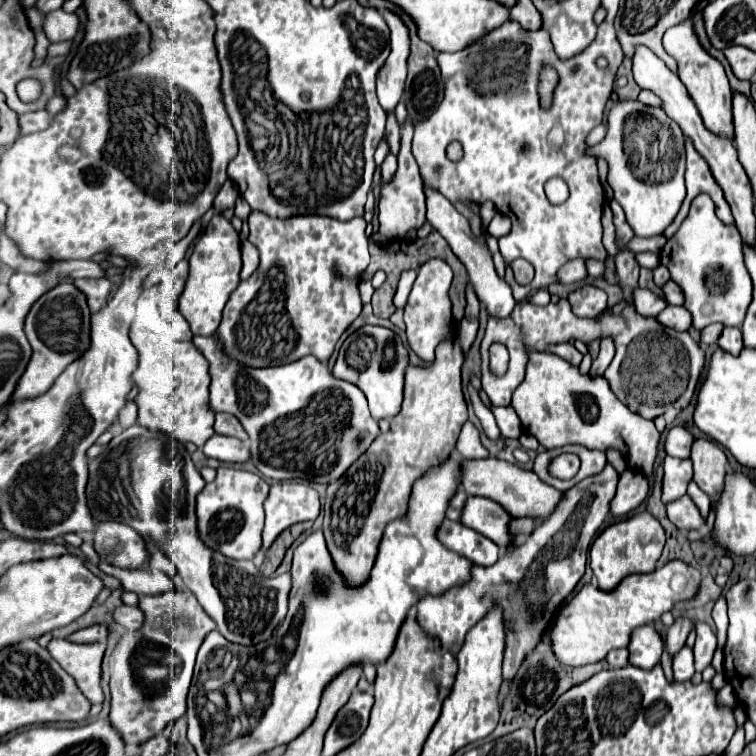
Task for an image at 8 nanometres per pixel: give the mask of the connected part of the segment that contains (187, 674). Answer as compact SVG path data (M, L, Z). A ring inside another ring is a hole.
M186 589L164 595L140 595L138 607L146 613L146 625L134 633L126 633L118 641L110 679L110 725L126 745L136 747L164 731L168 723L186 715L186 697L200 641L204 641L208 631L216 629L214 621Z

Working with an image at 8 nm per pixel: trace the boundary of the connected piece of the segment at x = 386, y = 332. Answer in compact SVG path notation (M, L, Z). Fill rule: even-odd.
M364 325L344 341L332 373L340 379L358 385L368 397L372 417L380 421L380 419L392 419L396 417L396 413L400 413L404 399L404 373L408 365L410 365L408 349L394 331L376 325Z

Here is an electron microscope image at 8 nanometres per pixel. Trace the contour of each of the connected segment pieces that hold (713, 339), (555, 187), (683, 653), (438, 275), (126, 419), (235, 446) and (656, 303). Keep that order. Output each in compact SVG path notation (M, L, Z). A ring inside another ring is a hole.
M712 323L712 325L708 325L706 329L702 329L702 341L700 341L700 343L702 343L702 345L714 345L714 343L718 343L724 327L726 327L726 325L722 325L722 323Z
M554 177L546 183L546 197L552 205L564 203L568 199L568 195L570 195L570 189L568 189L566 181L562 181L560 177Z
M686 645L680 649L680 653L676 653L674 661L672 661L672 669L674 669L674 679L676 681L690 681L694 671L694 655L692 649Z
M430 259L420 267L412 293L404 307L408 345L420 359L428 363L434 361L434 349L446 337L446 331L452 325L452 311L450 311L450 299L448 299L450 281L452 281L452 269L448 267L448 263L442 259Z
M134 401L127 403L126 407L122 409L118 417L117 425L128 428L137 420L138 407Z
M214 435L206 441L202 447L206 457L224 461L224 463L246 463L250 461L250 449L244 441L238 441L234 437L224 437L224 435Z
M638 287L636 291L632 291L632 297L634 297L634 305L636 305L640 315L654 315L656 317L668 305L664 297L652 293L650 289Z

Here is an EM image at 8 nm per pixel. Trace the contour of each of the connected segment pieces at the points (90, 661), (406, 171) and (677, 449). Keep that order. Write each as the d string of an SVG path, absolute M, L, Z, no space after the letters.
M52 639L48 643L50 655L60 663L60 667L76 679L80 691L90 699L90 703L102 703L102 687L100 687L100 663L104 655L106 643L88 643L78 645L66 639Z
M410 119L404 121L400 131L400 153L398 153L398 169L392 177L392 181L382 183L380 189L380 201L378 201L378 221L380 229L378 233L388 239L400 239L406 237L410 231L420 229L426 221L426 205L424 205L424 191L422 191L422 177L418 171L418 163L412 157L412 135L414 135L414 123Z
M674 427L668 431L666 437L666 453L678 459L688 459L692 451L694 437L684 429L684 427Z

